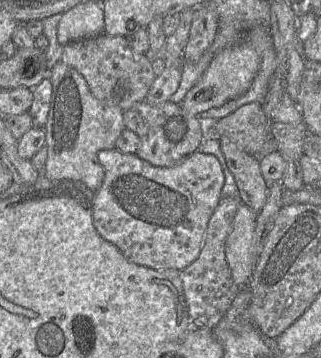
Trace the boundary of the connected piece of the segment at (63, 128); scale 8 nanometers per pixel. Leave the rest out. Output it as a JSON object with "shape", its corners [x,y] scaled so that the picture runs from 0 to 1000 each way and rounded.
{"shape":[[[190,168],[162,190],[156,223],[162,268],[140,352],[150,433],[137,489],[159,506],[252,508],[296,539],[324,500],[302,430],[312,419],[361,413],[361,394],[393,358],[383,307],[293,271],[265,218]]]}

